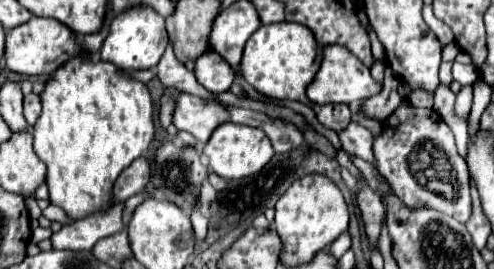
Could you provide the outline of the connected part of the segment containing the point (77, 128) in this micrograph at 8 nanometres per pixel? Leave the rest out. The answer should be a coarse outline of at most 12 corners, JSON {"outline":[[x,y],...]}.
{"outline":[[79,53],[33,125],[51,203],[111,207],[153,141],[145,83]]}

